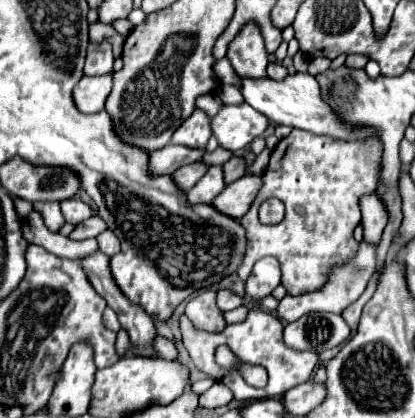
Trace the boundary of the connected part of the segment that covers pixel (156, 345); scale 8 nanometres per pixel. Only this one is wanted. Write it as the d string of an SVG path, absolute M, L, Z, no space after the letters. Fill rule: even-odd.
M156 336L156 342L152 342L152 348L156 350L158 355L168 360L177 360L177 350L170 340L166 340L164 336Z

